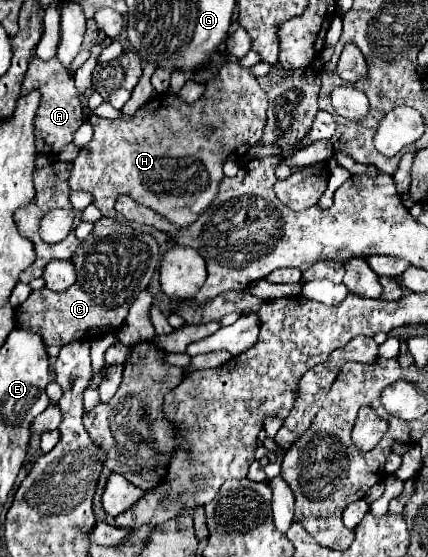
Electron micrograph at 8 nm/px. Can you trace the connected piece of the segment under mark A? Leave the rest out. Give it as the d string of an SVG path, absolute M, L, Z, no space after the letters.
M37 57L31 59L29 71L25 77L25 89L21 93L29 91L39 91L41 93L41 105L37 109L35 117L35 145L37 153L49 155L59 151L63 145L73 141L73 133L83 125L83 113L77 97L77 89L65 67L57 59L41 61Z

